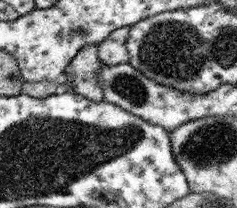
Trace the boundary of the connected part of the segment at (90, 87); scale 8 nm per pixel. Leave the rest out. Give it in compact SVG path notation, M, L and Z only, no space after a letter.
M88 45L80 50L65 68L63 77L73 86L73 92L94 102L104 101L99 85L98 71L101 66L98 58L98 45Z

